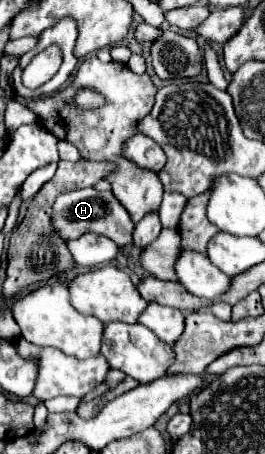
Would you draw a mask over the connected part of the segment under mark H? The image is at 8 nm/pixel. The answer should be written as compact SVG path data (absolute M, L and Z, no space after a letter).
M84 188L84 190L72 190L66 194L60 194L52 206L50 220L52 220L54 232L64 240L80 238L86 232L96 232L96 234L104 234L112 238L118 246L132 244L134 224L112 192L96 192L92 188Z

